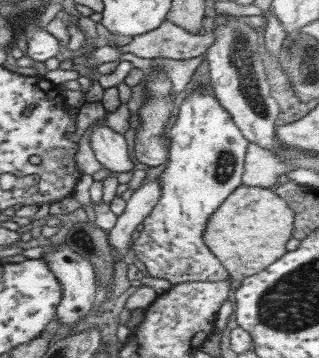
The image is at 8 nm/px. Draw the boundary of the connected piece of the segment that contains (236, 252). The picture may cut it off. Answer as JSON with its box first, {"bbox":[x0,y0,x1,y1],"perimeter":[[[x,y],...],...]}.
{"bbox":[204,184,295,280],"perimeter":[[[241,184],[210,215],[204,227],[204,244],[220,259],[230,279],[242,280],[262,272],[286,254],[286,244],[294,236],[294,227],[295,213],[282,196],[271,188]]]}

